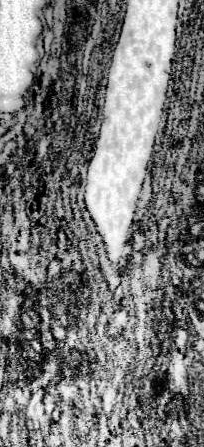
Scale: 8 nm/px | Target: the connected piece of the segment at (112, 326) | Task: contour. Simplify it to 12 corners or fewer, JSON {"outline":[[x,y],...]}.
{"outline":[[119,302],[107,322],[107,334],[121,338],[129,326],[129,312]]}

